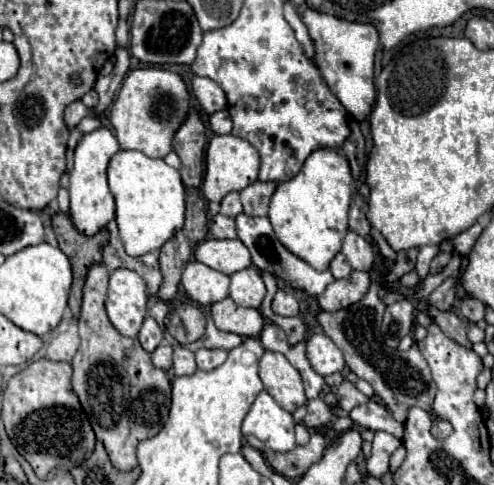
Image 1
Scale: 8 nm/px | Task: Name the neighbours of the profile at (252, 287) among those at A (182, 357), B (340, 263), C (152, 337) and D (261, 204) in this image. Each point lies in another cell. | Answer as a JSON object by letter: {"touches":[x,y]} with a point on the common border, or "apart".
{"A":"apart","B":"apart","C":"apart","D":"apart"}

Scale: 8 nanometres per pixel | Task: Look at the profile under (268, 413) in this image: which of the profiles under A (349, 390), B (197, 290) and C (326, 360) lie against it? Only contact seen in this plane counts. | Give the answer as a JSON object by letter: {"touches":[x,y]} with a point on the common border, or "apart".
{"A":"apart","B":"apart","C":"apart"}

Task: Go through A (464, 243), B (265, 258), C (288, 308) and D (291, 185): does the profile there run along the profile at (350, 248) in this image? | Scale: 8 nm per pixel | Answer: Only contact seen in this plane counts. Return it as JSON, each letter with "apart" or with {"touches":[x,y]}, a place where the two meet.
{"A":"apart","B":"apart","C":"apart","D":{"touches":[343,239]}}

